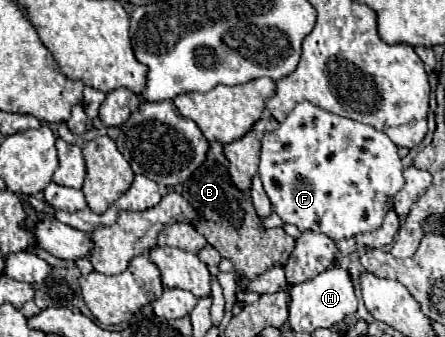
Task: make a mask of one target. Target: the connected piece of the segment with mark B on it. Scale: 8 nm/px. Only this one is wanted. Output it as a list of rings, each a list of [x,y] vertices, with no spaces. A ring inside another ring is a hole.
[[[219,142],[209,144],[207,160],[197,168],[197,172],[193,172],[189,182],[183,184],[181,194],[197,210],[197,218],[193,220],[197,232],[201,232],[205,240],[215,246],[223,258],[229,258],[239,274],[243,274],[239,290],[245,290],[247,280],[269,270],[273,262],[285,264],[287,256],[295,248],[295,240],[285,234],[283,228],[265,228],[261,224],[251,198],[229,180],[229,160],[225,158],[223,144]]]

